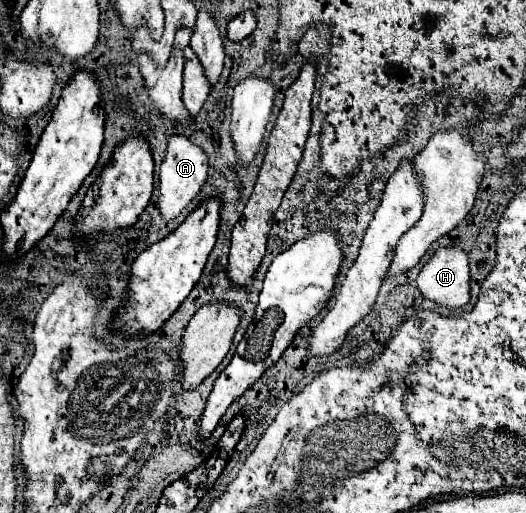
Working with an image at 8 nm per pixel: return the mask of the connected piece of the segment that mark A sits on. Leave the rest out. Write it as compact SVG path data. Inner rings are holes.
M172 136L158 176L160 176L160 196L158 196L160 214L164 220L174 220L202 190L208 178L208 158L202 152L202 148L192 144L186 136Z

